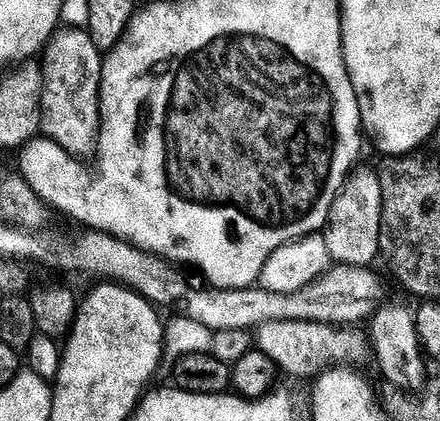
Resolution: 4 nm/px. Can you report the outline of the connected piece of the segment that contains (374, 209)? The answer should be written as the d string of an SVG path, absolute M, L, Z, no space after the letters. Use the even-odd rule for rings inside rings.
M358 175L344 188L335 208L331 211L331 221L325 228L328 253L335 263L344 263L347 269L371 267L379 255L379 242L384 242L383 229L383 186L379 175Z

